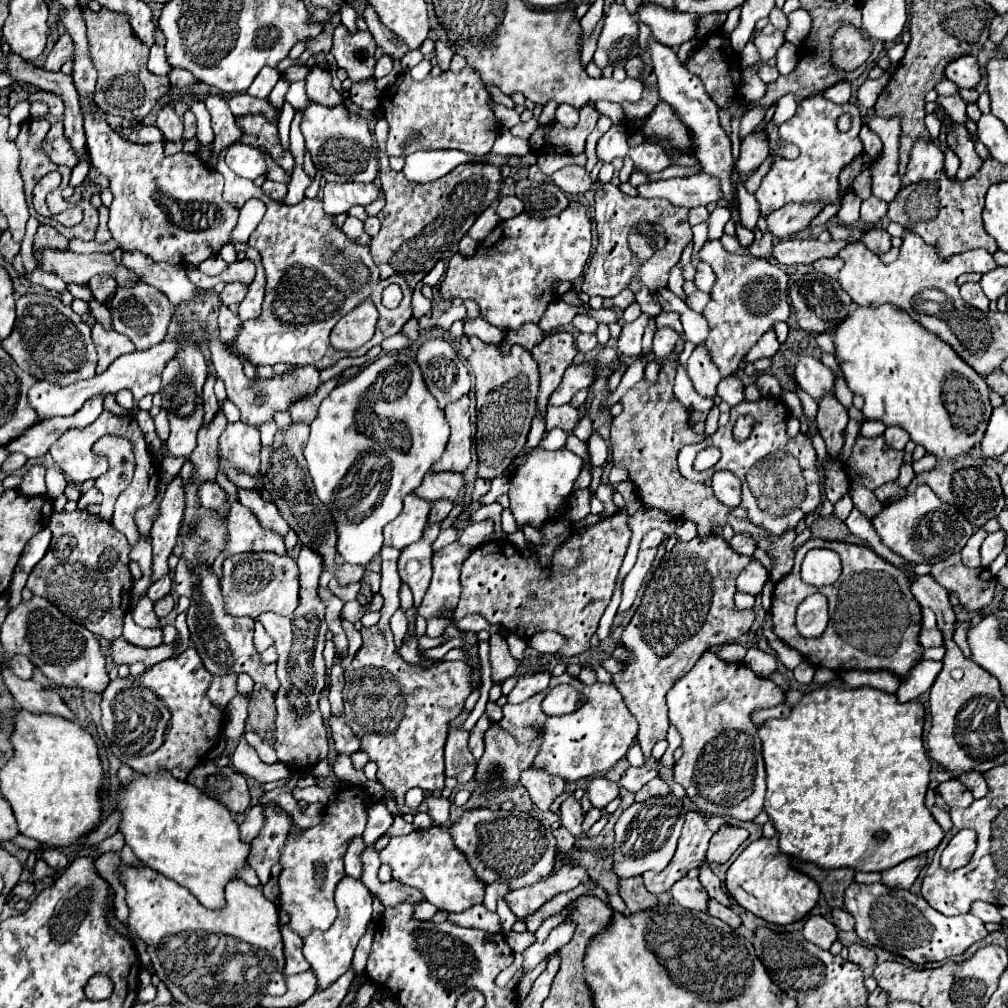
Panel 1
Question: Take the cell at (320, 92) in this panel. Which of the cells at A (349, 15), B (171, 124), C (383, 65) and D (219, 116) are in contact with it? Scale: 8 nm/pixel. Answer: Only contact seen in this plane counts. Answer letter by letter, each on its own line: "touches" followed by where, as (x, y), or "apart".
A: apart
B: apart
C: apart
D: apart

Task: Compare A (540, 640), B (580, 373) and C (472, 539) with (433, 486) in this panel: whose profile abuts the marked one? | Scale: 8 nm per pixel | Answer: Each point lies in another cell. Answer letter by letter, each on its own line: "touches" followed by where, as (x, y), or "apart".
A: apart
B: apart
C: apart

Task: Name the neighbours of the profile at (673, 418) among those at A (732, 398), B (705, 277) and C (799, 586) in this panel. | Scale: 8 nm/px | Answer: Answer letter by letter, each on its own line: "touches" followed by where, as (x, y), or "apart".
A: apart
B: apart
C: touches (790, 570)

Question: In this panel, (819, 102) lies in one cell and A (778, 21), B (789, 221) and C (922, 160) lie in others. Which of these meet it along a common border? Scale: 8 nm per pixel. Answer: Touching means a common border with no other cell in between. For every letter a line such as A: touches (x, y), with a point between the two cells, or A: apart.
A: apart
B: touches (797, 202)
C: apart

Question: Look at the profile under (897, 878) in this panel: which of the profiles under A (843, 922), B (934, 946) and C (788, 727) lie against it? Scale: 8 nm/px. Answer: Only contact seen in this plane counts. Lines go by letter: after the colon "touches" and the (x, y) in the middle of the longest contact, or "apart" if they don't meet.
A: apart
B: touches (893, 887)
C: touches (903, 861)

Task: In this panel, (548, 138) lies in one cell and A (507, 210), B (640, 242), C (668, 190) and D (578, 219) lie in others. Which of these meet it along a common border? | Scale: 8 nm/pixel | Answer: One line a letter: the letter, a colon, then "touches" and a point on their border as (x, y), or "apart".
A: apart
B: apart
C: apart
D: apart

